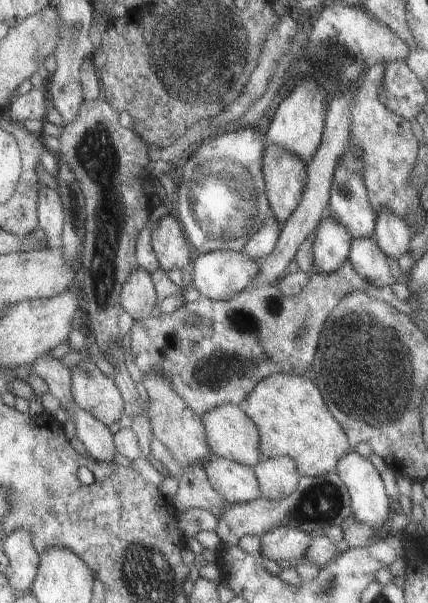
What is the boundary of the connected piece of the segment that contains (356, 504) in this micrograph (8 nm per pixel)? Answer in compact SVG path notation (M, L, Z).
M352 449L349 454L343 455L343 458L339 459L335 473L347 487L352 516L359 523L380 529L388 522L392 517L391 499L388 498L384 483L369 458L363 458Z

